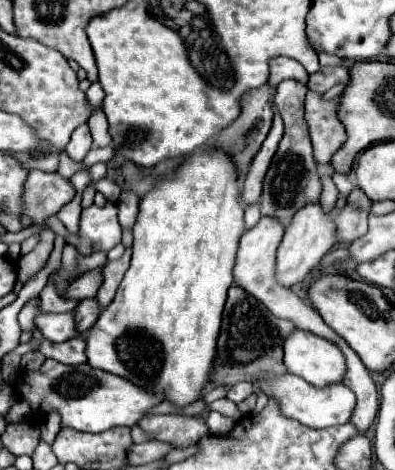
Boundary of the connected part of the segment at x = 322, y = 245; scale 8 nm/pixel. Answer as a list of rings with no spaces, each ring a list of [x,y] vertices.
[[[319,202],[303,206],[293,216],[293,222],[285,228],[285,236],[279,244],[279,250],[277,250],[277,280],[287,288],[305,280],[305,276],[321,262],[321,258],[331,250],[333,244],[337,244],[337,228],[333,226],[331,214],[325,214]]]

